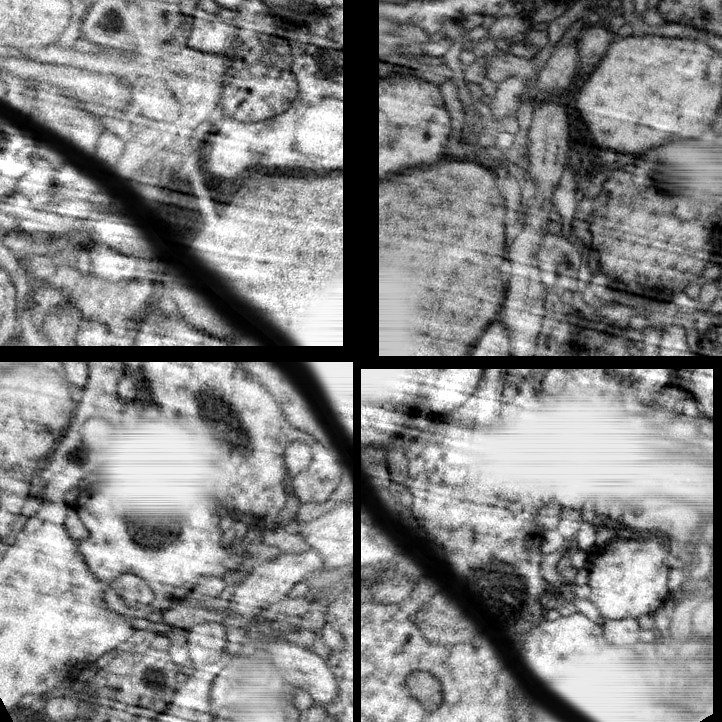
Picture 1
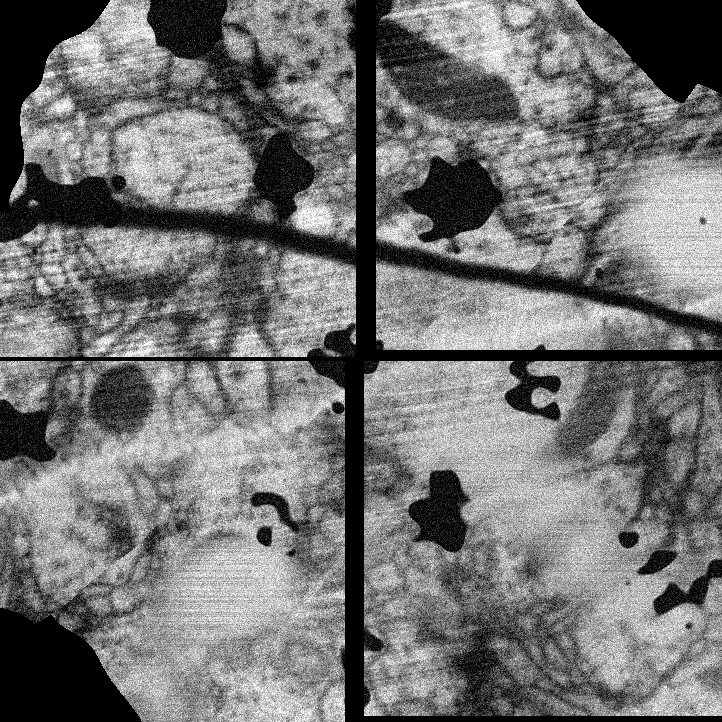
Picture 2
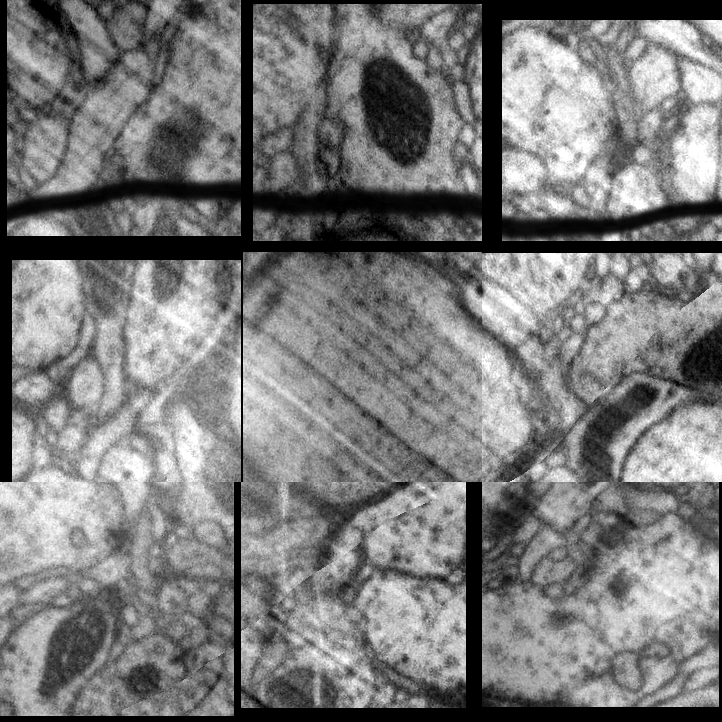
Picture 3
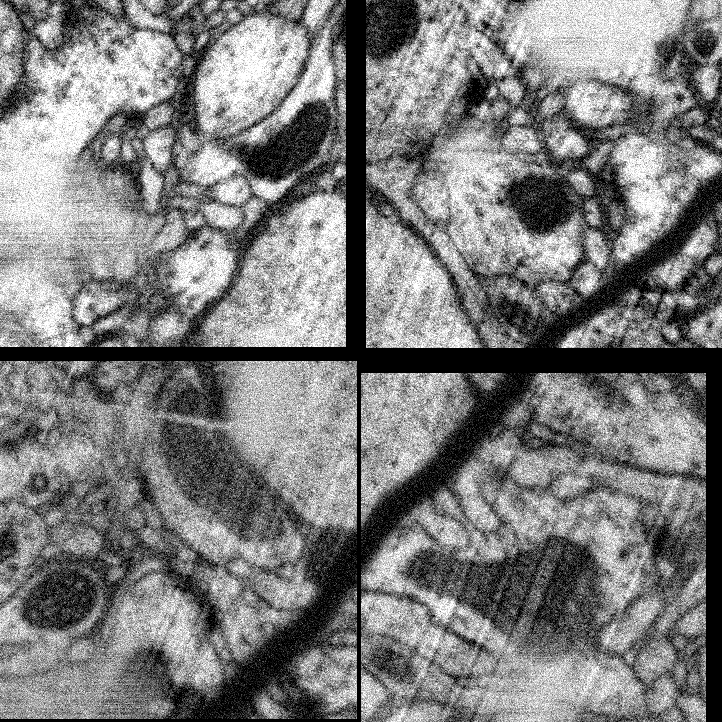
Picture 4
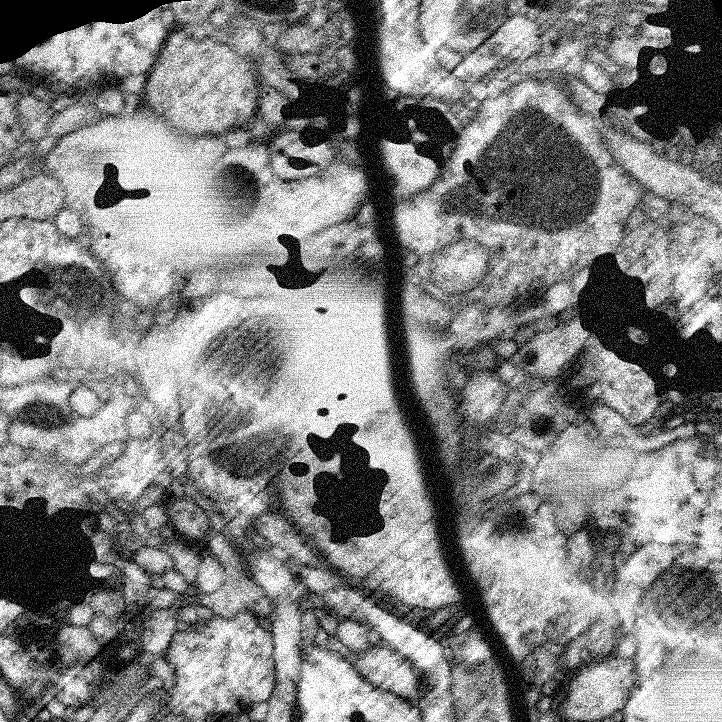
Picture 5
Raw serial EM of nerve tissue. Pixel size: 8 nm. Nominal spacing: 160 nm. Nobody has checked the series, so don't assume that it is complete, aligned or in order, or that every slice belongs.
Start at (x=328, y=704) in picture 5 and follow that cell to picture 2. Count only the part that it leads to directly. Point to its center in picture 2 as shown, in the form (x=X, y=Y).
(x=195, y=166)

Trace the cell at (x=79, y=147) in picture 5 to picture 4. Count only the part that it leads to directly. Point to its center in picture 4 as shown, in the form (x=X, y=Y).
(x=161, y=703)

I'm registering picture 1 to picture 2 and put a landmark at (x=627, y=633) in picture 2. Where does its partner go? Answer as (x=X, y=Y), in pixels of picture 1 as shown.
(x=150, y=532)

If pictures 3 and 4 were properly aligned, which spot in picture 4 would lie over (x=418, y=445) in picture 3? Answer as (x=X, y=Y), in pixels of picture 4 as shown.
(x=285, y=306)

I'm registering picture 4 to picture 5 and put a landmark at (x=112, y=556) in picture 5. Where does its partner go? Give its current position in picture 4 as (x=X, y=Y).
(x=31, y=313)

